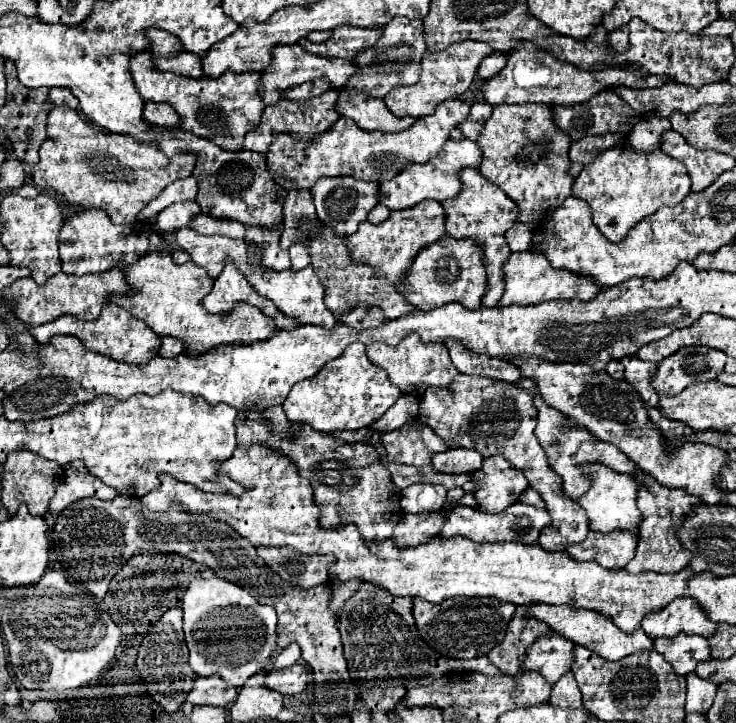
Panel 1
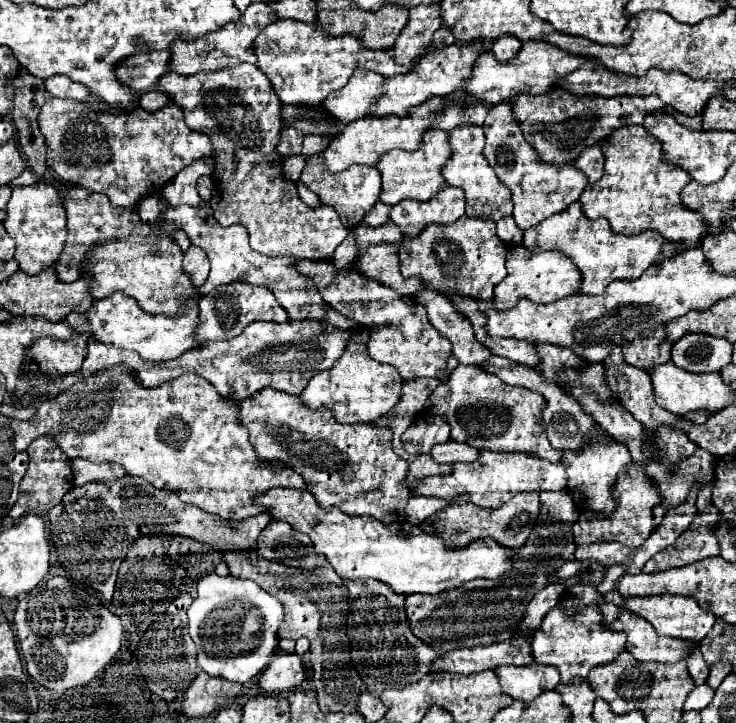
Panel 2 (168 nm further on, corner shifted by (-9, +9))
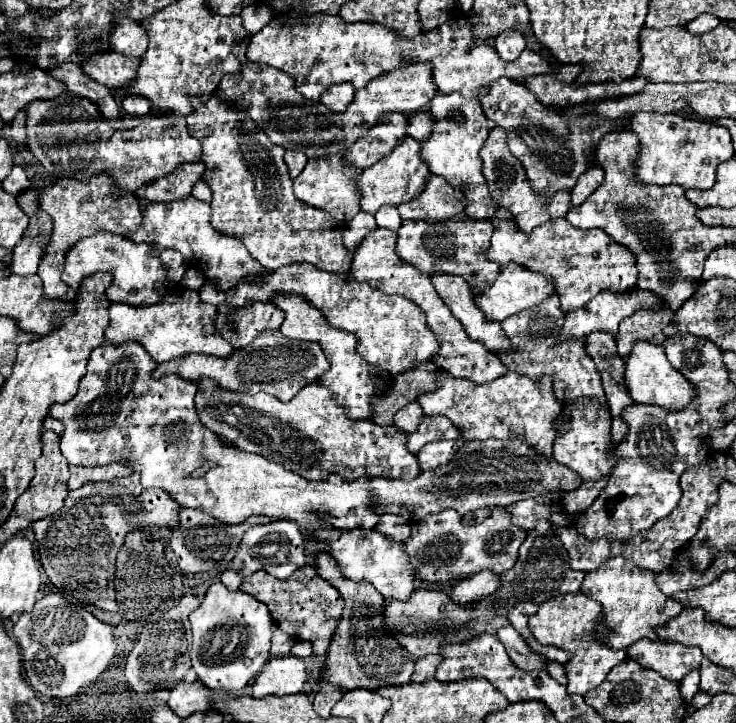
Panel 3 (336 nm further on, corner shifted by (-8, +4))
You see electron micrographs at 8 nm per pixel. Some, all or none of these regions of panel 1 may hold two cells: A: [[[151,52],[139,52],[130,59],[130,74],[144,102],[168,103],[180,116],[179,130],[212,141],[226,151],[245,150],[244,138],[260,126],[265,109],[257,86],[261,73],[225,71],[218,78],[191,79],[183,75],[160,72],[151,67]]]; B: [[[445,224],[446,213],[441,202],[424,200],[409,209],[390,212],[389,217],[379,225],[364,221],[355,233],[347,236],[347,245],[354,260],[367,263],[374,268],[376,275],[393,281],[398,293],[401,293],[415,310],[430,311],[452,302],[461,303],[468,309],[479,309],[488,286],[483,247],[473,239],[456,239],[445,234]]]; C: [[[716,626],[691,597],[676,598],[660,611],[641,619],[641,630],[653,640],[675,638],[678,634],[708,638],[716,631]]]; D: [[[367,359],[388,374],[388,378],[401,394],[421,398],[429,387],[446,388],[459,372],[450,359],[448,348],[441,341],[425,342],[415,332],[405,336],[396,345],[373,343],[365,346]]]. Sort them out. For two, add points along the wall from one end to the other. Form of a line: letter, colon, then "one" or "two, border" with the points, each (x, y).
A: one
B: two, border (444, 235), (426, 244), (413, 257), (403, 276), (395, 284)
C: one
D: one

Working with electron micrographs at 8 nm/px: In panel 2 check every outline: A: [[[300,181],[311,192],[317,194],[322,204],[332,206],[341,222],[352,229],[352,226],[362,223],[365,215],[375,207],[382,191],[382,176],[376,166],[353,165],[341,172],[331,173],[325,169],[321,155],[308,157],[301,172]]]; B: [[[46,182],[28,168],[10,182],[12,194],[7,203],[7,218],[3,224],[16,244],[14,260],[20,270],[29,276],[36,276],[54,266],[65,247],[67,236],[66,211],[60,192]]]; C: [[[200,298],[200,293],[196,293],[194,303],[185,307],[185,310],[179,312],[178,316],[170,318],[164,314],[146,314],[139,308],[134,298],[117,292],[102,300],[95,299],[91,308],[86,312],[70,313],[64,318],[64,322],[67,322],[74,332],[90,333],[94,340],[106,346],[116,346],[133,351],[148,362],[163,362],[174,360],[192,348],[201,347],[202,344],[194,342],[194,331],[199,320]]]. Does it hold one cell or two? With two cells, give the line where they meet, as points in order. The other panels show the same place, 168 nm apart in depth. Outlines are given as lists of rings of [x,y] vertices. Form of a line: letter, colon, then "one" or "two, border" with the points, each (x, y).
A: one
B: two, border (40, 180), (32, 184), (14, 185), (12, 187)
C: one

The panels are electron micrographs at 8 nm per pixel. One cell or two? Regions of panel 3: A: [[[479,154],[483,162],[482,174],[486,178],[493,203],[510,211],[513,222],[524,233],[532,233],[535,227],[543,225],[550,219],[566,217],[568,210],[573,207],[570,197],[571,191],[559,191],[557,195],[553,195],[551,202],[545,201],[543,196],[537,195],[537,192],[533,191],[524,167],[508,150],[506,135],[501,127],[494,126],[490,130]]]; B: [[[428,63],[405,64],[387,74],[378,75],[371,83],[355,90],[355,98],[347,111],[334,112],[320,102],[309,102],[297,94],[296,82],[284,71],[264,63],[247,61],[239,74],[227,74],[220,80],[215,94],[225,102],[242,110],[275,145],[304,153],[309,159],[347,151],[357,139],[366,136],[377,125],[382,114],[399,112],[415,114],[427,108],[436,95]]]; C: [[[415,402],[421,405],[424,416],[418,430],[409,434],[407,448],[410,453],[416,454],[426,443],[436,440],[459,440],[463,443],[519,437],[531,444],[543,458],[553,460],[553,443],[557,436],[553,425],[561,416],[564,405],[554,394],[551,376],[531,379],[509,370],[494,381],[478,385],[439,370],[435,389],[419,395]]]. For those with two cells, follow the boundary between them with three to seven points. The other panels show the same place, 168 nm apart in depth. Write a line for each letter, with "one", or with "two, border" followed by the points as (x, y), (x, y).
A: one
B: one
C: two, border (424, 414), (442, 414), (460, 431), (460, 440)

